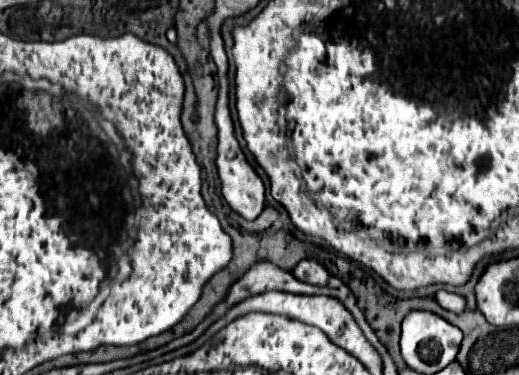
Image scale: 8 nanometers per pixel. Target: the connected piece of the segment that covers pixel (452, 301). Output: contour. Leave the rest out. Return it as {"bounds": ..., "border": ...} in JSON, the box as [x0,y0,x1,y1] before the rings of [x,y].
{"bounds":[435,290,467,314],"border":[[[439,290],[435,294],[435,300],[445,308],[445,310],[451,310],[455,314],[461,314],[467,306],[465,298],[463,296],[457,296],[457,294],[451,294],[451,292],[445,292],[445,290]]]}

